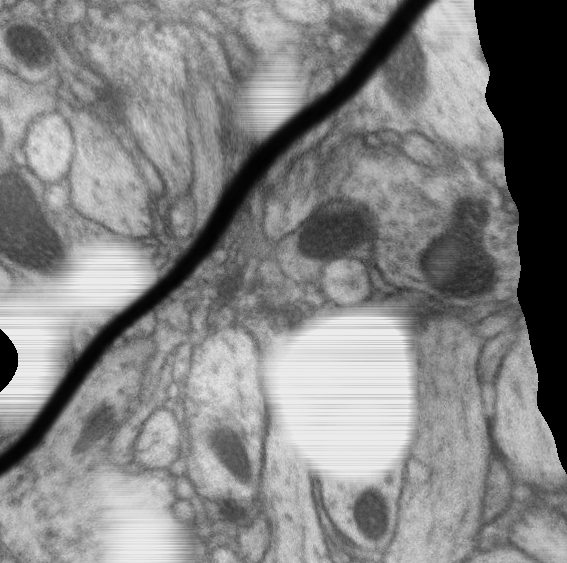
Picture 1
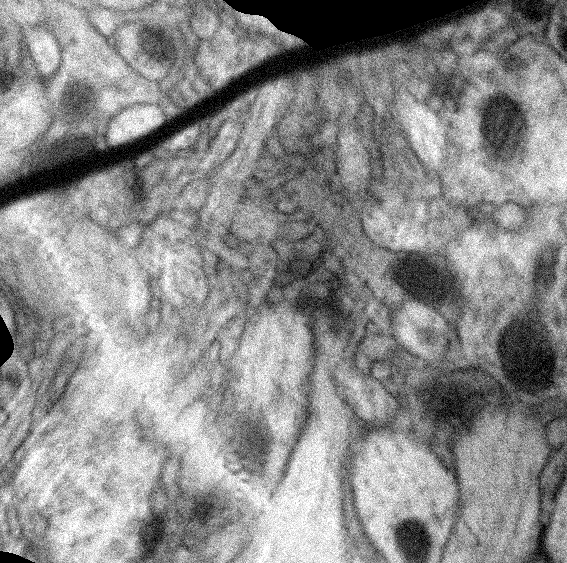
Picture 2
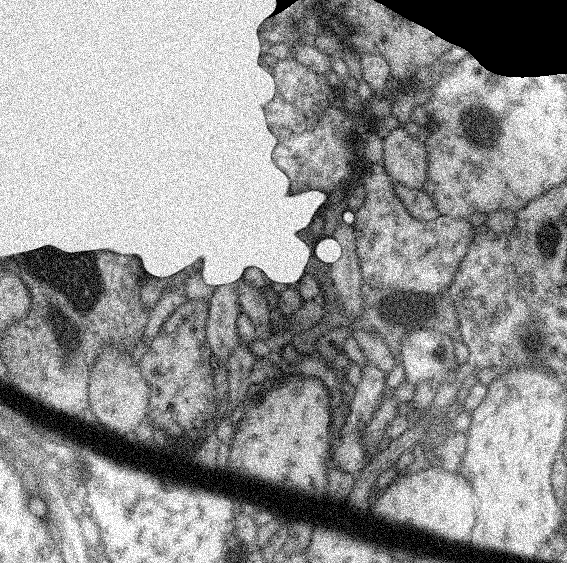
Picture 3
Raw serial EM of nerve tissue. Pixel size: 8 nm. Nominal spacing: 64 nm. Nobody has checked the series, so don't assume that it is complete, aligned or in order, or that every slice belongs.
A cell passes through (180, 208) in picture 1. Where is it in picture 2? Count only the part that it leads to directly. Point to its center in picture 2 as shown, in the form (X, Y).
(224, 141)

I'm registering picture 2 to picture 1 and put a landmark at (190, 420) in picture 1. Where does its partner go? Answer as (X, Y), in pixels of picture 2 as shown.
(222, 419)

